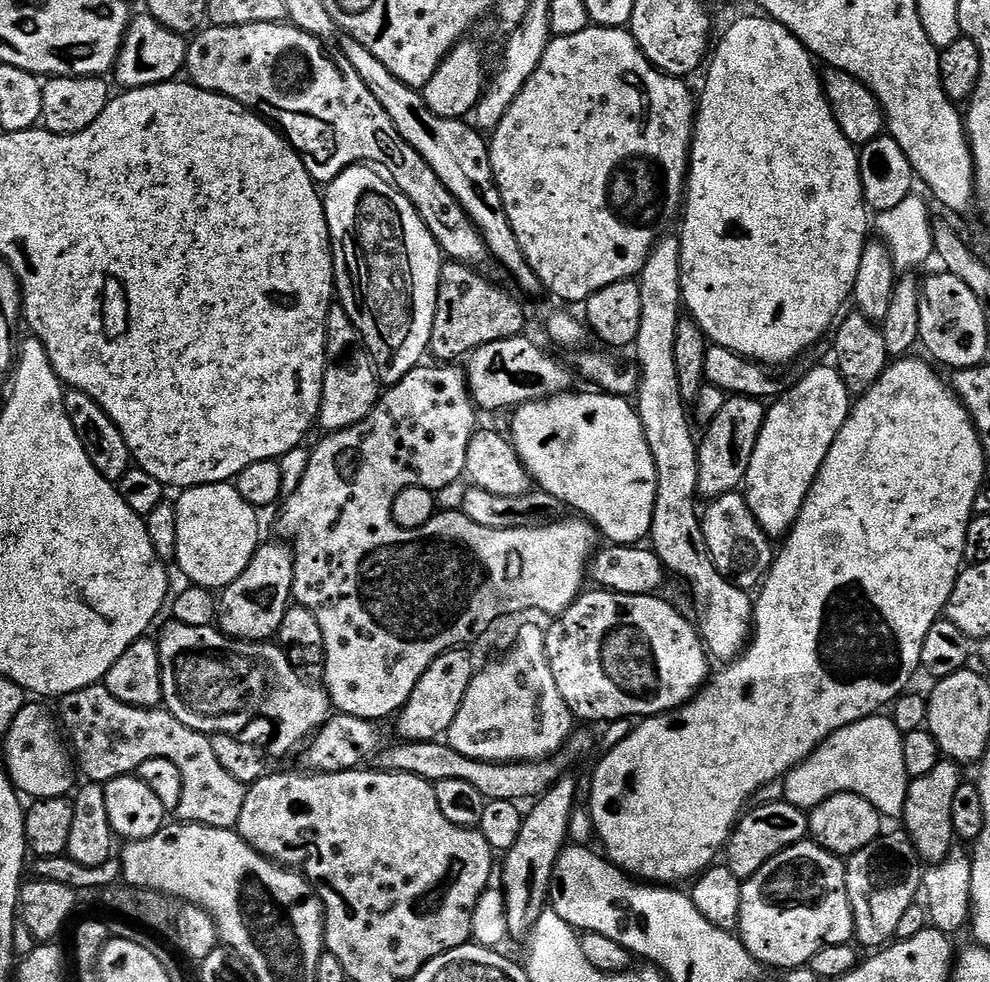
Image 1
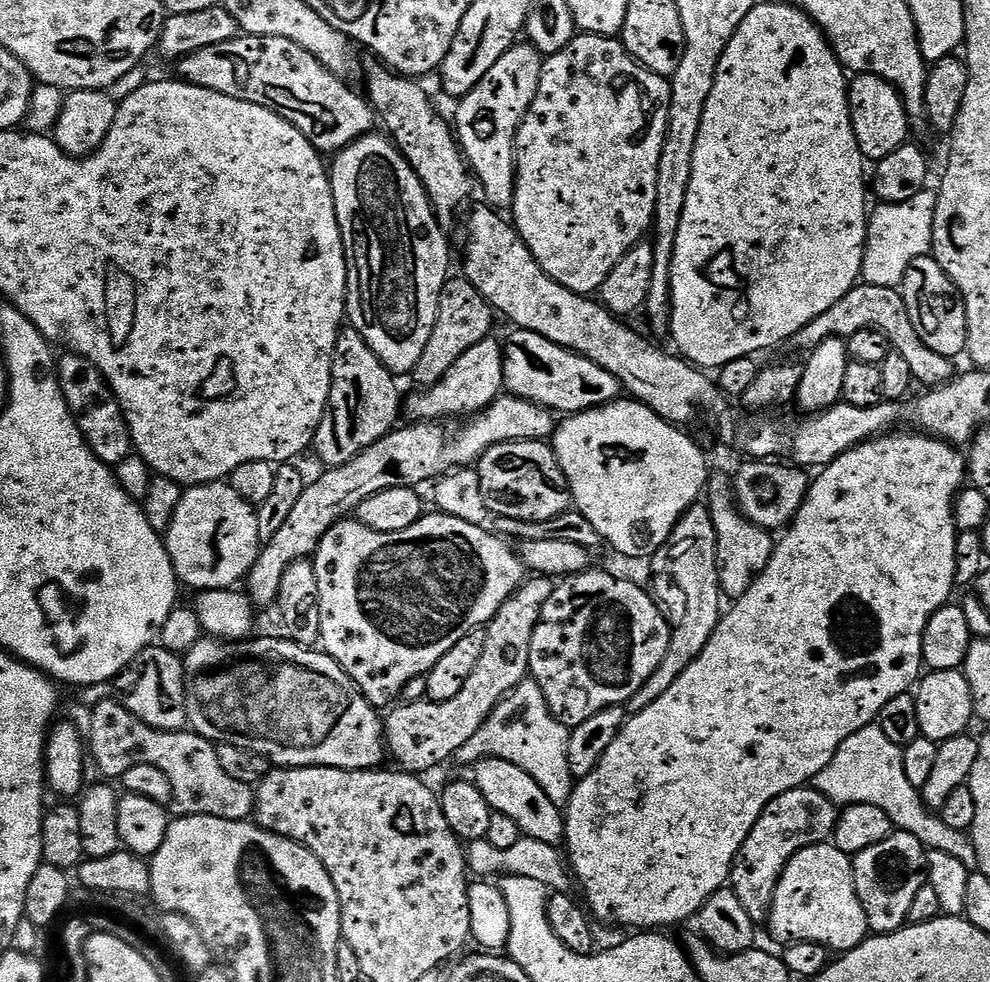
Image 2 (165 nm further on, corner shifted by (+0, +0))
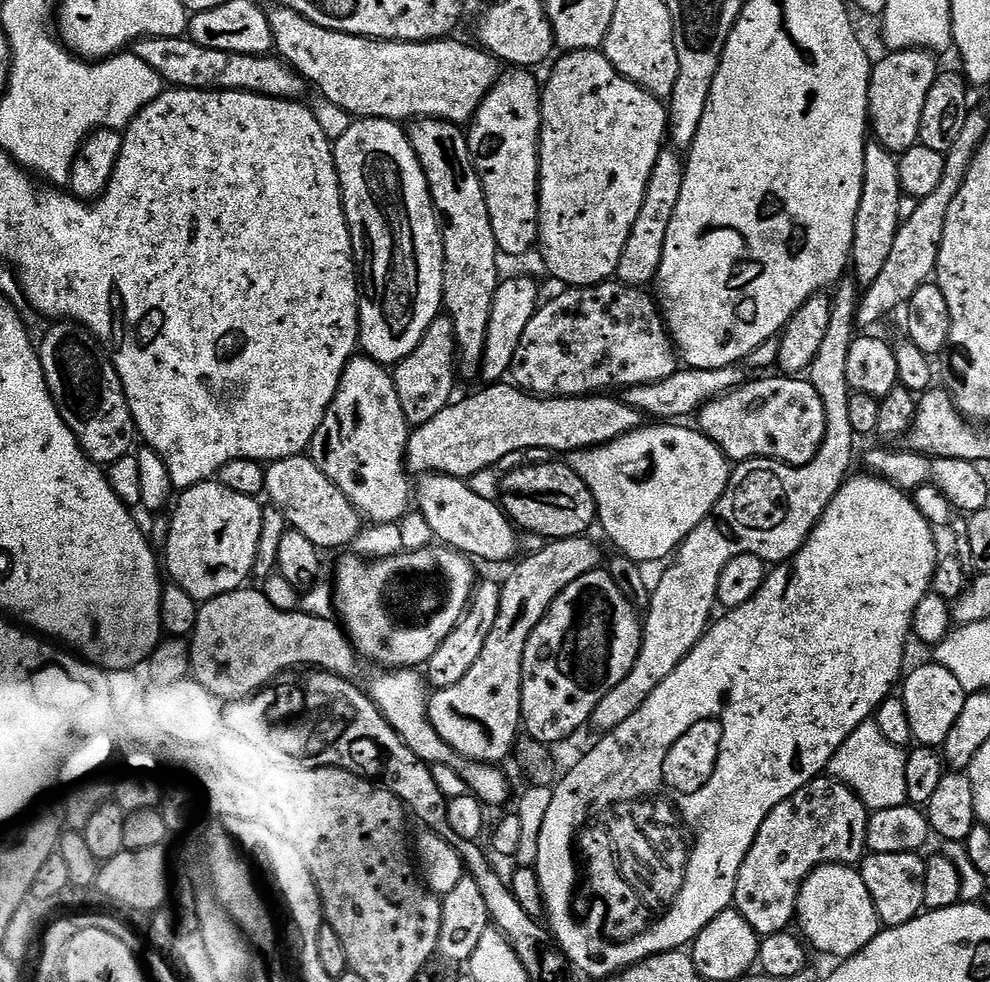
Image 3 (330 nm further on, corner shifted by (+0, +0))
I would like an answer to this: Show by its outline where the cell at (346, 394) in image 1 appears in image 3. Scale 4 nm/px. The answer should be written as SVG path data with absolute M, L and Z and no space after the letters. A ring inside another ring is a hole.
M357 354L346 366L336 397L322 418L322 426L318 426L314 434L310 445L310 457L327 478L342 490L361 517L368 519L369 516L373 525L395 524L403 521L408 507L411 504L413 507L414 504L414 488L411 483L408 485L410 473L406 467L409 435L410 425L398 398L393 373L369 356Z

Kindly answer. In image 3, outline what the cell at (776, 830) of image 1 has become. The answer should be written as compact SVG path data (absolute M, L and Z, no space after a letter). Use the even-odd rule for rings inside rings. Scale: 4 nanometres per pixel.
M831 778L811 780L805 788L770 810L766 822L762 822L758 830L758 838L754 838L754 846L750 846L746 854L746 862L742 862L734 901L735 911L740 912L746 922L750 922L757 936L763 938L787 932L793 927L797 919L796 907L800 891L813 870L823 864L859 865L868 852L869 815L870 809L860 801L853 788L847 788L841 780Z

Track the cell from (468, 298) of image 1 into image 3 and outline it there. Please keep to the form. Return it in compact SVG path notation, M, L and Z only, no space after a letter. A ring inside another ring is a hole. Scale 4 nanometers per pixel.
M446 314L436 317L435 322L422 334L422 342L408 357L401 360L394 368L394 379L402 410L409 425L415 426L430 422L434 414L453 403L452 391L458 381L458 353L456 351L456 334L454 322Z

